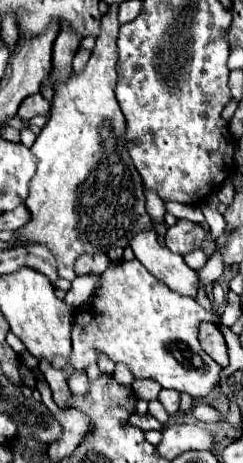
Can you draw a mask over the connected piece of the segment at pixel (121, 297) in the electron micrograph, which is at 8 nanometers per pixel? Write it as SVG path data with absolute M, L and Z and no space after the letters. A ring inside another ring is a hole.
M137 259L125 261L115 269L107 269L101 277L101 283L95 287L87 305L75 309L75 327L73 327L73 351L67 361L61 357L57 369L73 367L85 369L89 363L97 361L99 353L105 353L115 363L125 363L137 379L155 379L165 389L185 391L195 399L209 399L219 385L221 367L215 363L197 341L197 327L201 321L215 319L213 311L203 309L195 299L181 297L175 291L169 291L165 283L161 283L155 275L151 275Z

